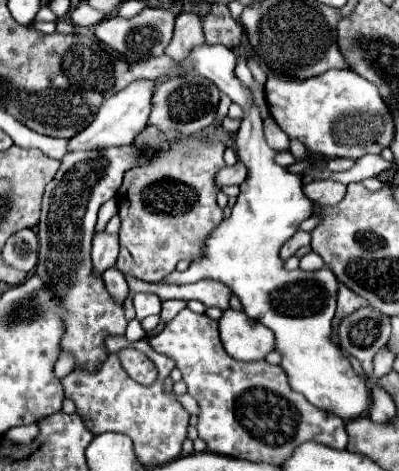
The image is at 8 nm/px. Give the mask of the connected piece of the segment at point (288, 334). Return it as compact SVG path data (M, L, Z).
M203 44L201 48L195 48L191 52L191 60L195 64L195 70L201 76L209 78L223 94L227 94L233 102L237 102L245 110L245 118L243 118L241 128L235 136L235 150L237 150L239 160L249 168L249 174L247 174L247 180L241 184L241 194L237 196L237 202L231 210L231 216L221 220L219 226L213 228L211 234L207 236L207 240L203 242L203 256L193 260L185 272L171 272L163 282L167 282L167 284L191 284L191 282L199 282L199 280L217 280L217 282L223 282L225 286L229 286L231 292L235 296L239 296L243 312L249 318L253 318L253 320L257 320L273 330L275 350L281 354L279 366L285 370L289 386L295 392L303 394L313 406L327 410L327 412L333 412L333 414L341 416L345 422L349 418L357 418L369 410L369 388L367 388L367 380L359 378L353 372L349 358L331 340L331 332L333 332L331 322L333 322L335 300L337 300L337 278L327 266L321 270L315 270L315 272L305 272L301 268L287 270L285 262L279 256L281 246L297 232L297 226L305 218L309 218L313 212L311 200L301 190L301 186L303 186L301 176L291 174L273 162L273 156L277 154L277 150L267 146L267 142L263 138L263 122L261 122L257 106L251 100L251 92L239 82L239 78L233 72L235 70L233 50L229 50L225 46Z

